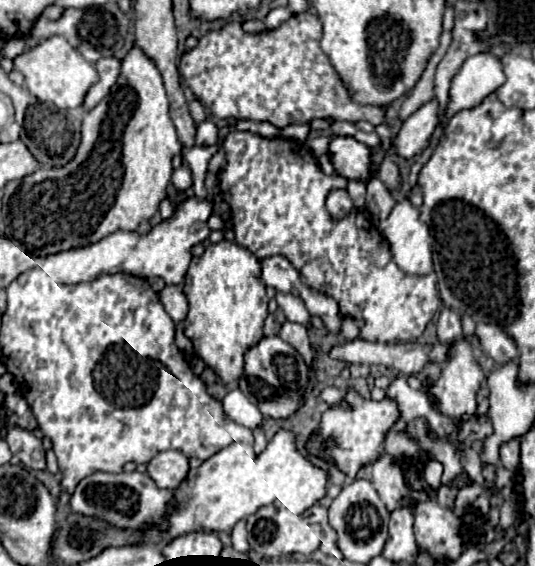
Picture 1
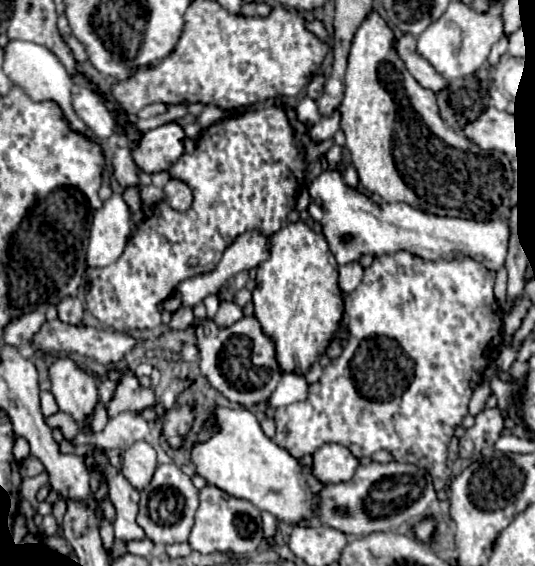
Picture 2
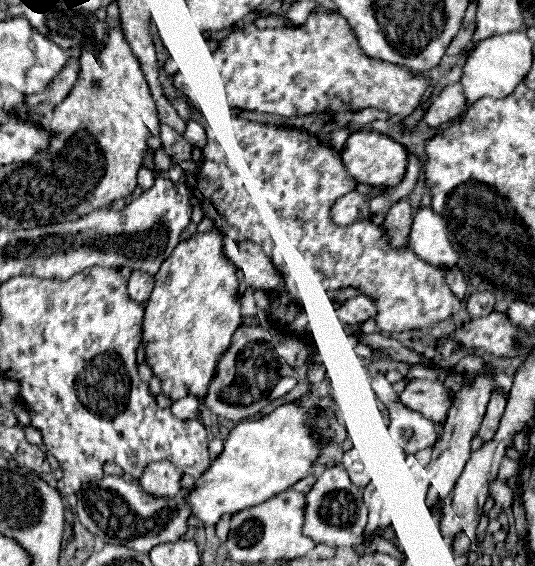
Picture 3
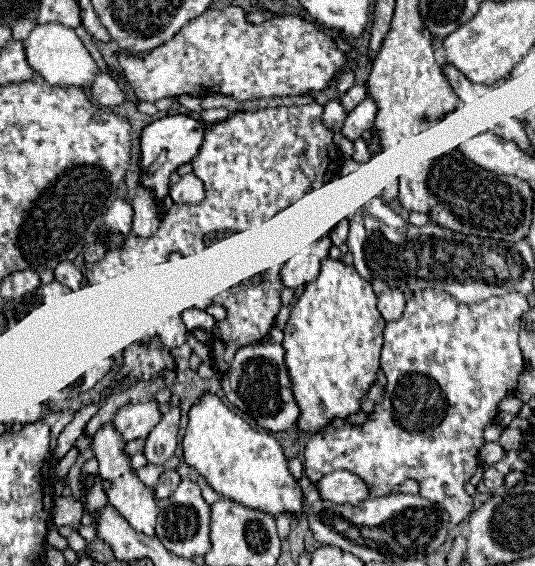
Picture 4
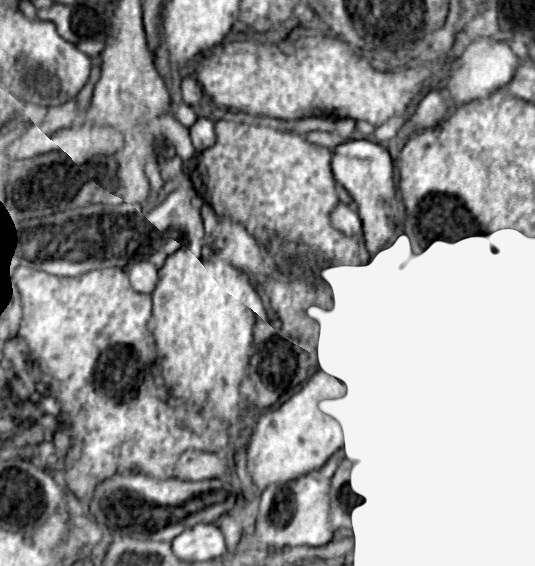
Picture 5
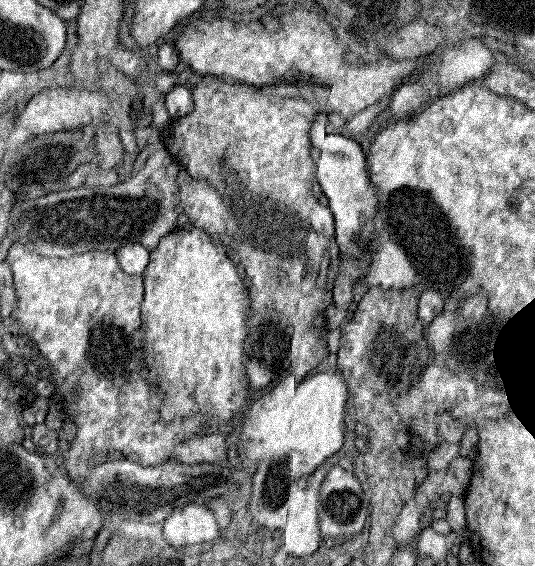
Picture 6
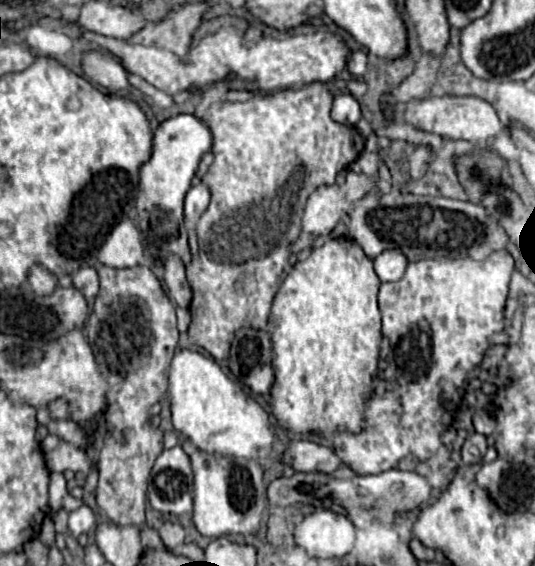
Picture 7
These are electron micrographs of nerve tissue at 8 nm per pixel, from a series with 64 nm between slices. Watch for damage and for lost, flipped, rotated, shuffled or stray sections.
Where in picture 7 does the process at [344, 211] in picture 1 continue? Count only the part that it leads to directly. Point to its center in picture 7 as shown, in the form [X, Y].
[197, 201]

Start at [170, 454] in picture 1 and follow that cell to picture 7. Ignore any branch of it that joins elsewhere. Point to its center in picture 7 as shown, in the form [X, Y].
[306, 457]

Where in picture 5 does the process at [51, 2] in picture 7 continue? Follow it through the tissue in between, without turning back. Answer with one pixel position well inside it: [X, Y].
[460, 8]

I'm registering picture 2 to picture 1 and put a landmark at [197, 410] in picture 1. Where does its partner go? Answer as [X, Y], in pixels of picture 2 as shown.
[308, 407]

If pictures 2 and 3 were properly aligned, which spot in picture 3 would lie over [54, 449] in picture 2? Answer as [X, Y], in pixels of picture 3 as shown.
[492, 448]

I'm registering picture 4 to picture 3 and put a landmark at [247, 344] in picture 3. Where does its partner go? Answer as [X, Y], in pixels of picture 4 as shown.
[273, 360]

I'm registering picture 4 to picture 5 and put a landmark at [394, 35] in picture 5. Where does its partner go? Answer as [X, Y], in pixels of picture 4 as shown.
[140, 14]

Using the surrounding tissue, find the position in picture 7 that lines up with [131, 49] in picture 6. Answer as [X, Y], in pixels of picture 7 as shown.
[394, 58]

